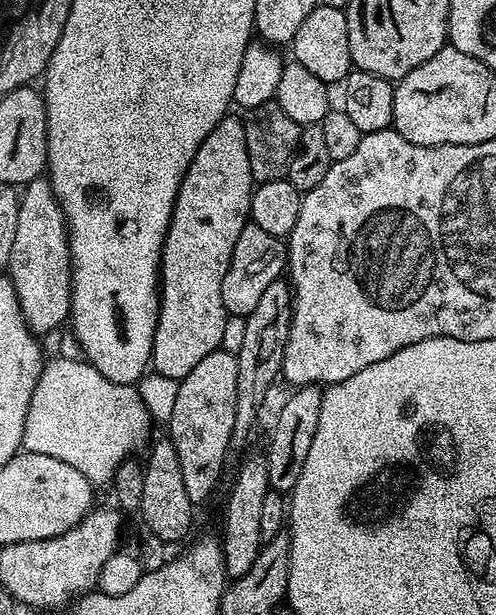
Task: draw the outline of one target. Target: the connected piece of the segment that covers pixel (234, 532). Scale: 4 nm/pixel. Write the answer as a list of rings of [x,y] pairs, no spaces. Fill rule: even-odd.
[[[249,455],[244,463],[232,486],[226,504],[224,514],[224,534],[220,536],[222,543],[222,555],[224,556],[227,575],[231,579],[239,578],[252,568],[256,562],[256,556],[262,550],[264,541],[261,534],[261,515],[264,498],[270,489],[268,480],[268,468],[265,455]]]

